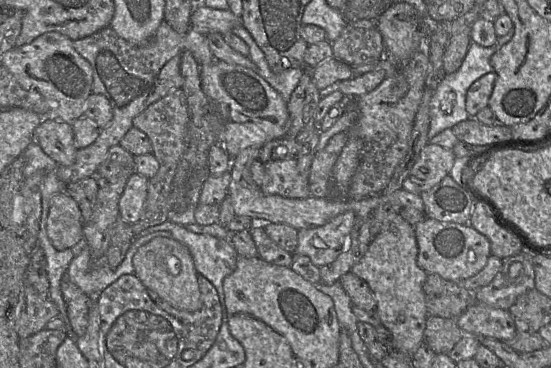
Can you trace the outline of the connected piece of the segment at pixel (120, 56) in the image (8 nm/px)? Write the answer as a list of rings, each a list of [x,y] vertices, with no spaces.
[[[165,20],[155,35],[142,44],[132,44],[124,40],[108,26],[90,36],[73,41],[73,48],[90,64],[93,74],[91,91],[108,98],[113,117],[105,128],[100,129],[97,139],[92,144],[77,150],[73,164],[57,167],[55,173],[66,185],[86,177],[97,176],[98,167],[110,148],[119,145],[126,132],[133,127],[134,117],[170,91],[181,89],[183,78],[180,62],[184,51],[190,52],[200,67],[216,61],[206,35],[192,28],[185,34],[179,34]]]

